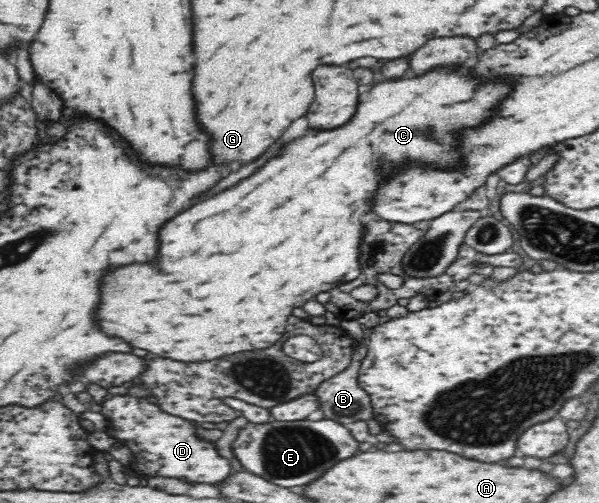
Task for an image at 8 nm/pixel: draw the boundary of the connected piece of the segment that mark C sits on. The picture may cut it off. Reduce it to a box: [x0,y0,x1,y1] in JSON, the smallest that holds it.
[98,68,512,362]

